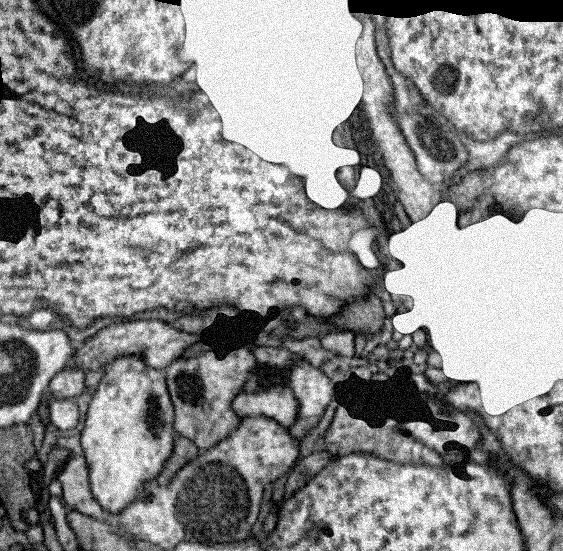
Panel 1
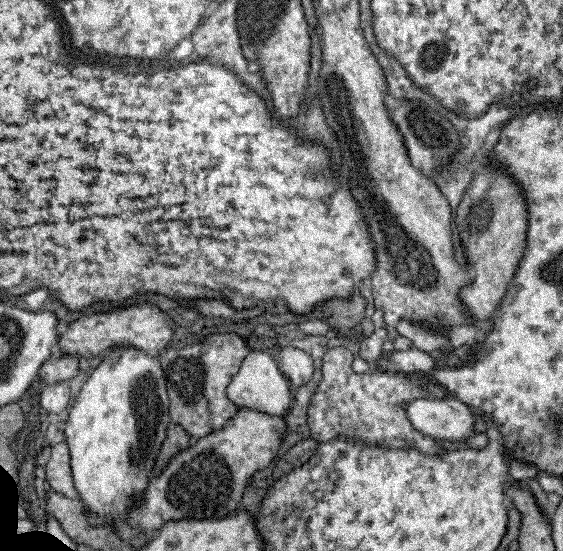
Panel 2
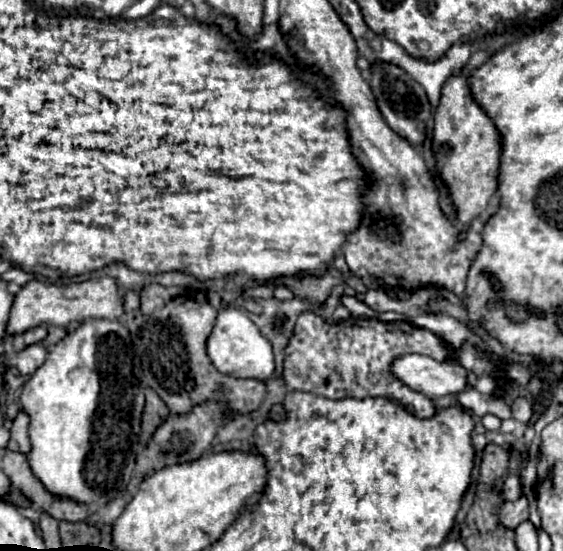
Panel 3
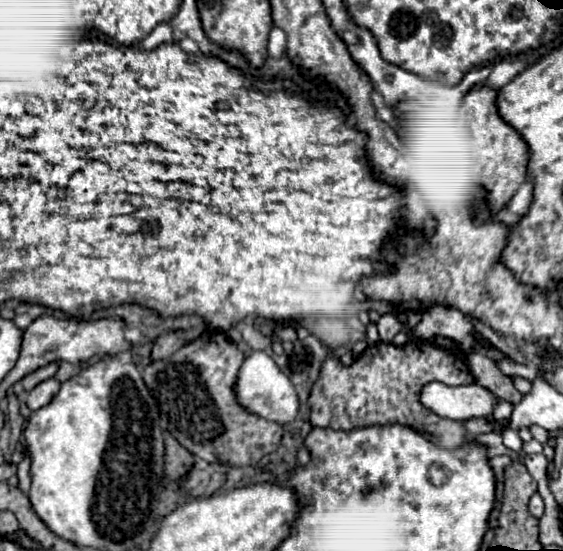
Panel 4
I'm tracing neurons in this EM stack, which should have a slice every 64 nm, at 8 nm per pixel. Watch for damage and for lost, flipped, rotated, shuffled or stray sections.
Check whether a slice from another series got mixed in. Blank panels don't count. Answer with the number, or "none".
none

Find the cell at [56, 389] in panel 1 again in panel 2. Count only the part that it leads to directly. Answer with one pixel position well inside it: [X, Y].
[60, 367]

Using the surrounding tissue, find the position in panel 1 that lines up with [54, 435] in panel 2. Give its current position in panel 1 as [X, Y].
[64, 449]

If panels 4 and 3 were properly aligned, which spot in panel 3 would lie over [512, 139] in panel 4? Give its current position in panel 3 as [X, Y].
[490, 127]

